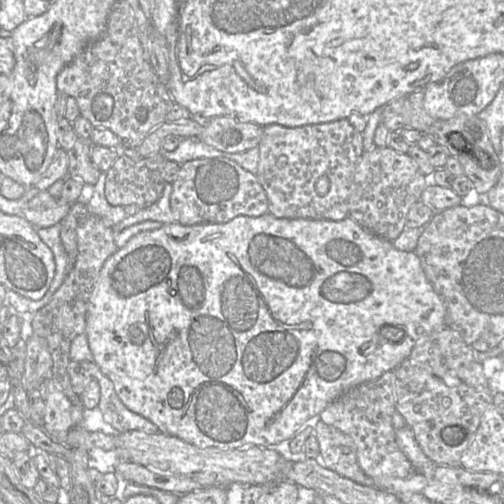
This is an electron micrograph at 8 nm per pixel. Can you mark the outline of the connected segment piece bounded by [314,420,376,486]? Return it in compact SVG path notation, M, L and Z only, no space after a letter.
M320 420L314 428L320 448L320 462L327 468L365 486L376 486L361 469L354 440L344 432Z

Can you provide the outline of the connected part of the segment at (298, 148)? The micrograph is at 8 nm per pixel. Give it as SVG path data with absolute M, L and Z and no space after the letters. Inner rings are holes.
M347 119L310 124L298 127L285 127L269 124L263 127L263 135L258 144L259 164L257 179L268 200L268 213L277 218L327 219L340 221L349 215L349 198L356 167L363 155L363 137ZM327 176L329 191L325 195L316 192L318 178Z

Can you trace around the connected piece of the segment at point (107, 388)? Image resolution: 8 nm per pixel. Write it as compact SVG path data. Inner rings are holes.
M81 361L79 363L100 385L100 399L97 406L106 423L119 433L143 431L148 434L156 434L160 432L155 424L132 412L123 404L115 392L112 381L101 372L94 361Z

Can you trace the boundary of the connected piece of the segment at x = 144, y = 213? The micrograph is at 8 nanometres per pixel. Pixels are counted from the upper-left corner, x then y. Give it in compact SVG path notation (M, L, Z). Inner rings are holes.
M165 184L162 196L151 206L141 209L133 216L126 217L112 227L114 235L118 235L124 229L145 221L157 221L163 224L174 223L173 213L170 207L170 195L172 184Z

